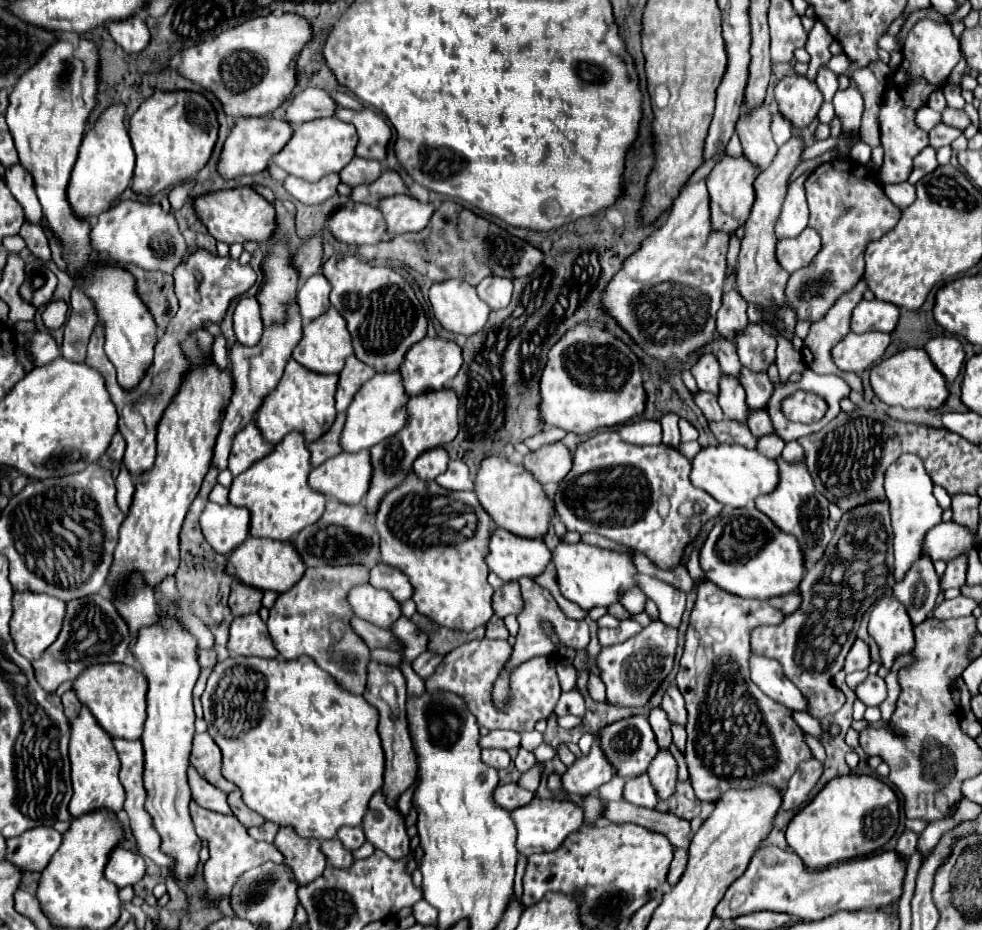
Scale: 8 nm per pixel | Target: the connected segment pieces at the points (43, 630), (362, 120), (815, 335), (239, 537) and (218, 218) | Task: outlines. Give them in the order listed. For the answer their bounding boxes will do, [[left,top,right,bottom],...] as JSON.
[[10,592,66,662],[336,108,392,162],[802,280,866,392],[200,504,250,552],[196,186,276,244]]

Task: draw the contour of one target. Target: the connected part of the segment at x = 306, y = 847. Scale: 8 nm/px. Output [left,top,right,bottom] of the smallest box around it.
[274,826,326,884]

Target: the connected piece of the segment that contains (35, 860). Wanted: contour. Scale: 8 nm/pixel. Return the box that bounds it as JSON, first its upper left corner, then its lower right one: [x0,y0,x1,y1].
[6,826,62,872]

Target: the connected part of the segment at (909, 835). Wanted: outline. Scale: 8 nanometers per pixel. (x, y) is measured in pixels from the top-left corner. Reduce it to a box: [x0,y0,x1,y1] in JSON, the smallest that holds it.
[896,830,918,860]

